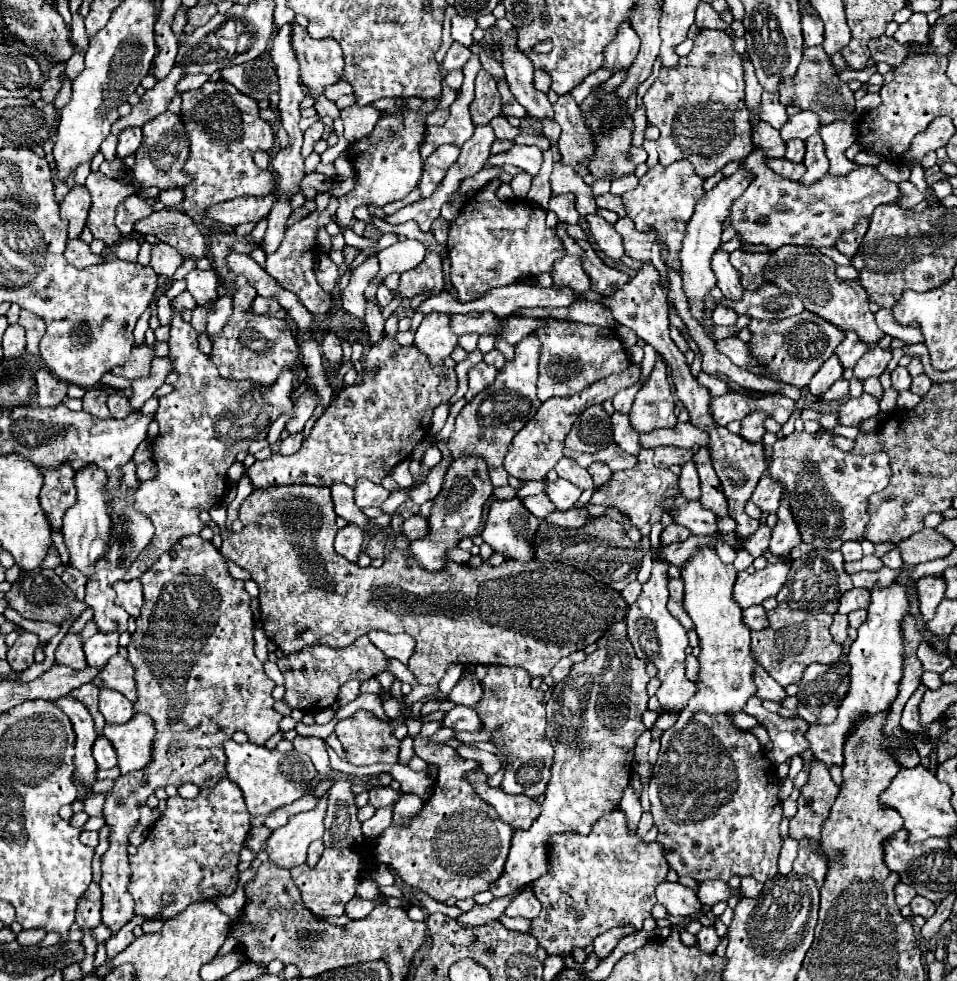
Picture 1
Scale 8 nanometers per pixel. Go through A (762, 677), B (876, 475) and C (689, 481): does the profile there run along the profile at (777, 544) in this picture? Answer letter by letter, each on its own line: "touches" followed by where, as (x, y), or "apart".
A: apart
B: touches (792, 513)
C: apart

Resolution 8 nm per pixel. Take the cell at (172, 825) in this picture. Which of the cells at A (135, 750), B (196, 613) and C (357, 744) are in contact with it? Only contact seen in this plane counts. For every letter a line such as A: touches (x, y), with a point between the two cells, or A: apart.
A: apart
B: touches (128, 885)
C: apart

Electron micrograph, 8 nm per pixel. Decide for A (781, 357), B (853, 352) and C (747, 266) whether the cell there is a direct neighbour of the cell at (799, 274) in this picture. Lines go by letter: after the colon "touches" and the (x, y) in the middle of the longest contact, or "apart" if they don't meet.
A: touches (825, 320)
B: touches (857, 337)
C: touches (767, 267)

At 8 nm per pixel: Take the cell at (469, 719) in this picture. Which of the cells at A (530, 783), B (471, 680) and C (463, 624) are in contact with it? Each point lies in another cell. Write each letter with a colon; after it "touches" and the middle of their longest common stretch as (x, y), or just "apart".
A: touches (478, 716)
B: touches (465, 706)
C: apart

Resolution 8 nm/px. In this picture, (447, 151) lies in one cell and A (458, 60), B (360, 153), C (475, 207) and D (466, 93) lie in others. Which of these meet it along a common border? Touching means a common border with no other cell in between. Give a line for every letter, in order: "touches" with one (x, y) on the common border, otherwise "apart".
A: apart
B: touches (421, 174)
C: apart
D: touches (449, 143)

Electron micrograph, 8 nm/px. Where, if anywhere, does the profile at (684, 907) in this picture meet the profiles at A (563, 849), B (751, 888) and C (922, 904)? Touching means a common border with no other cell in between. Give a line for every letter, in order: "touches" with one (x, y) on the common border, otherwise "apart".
A: touches (655, 890)
B: apart
C: apart

